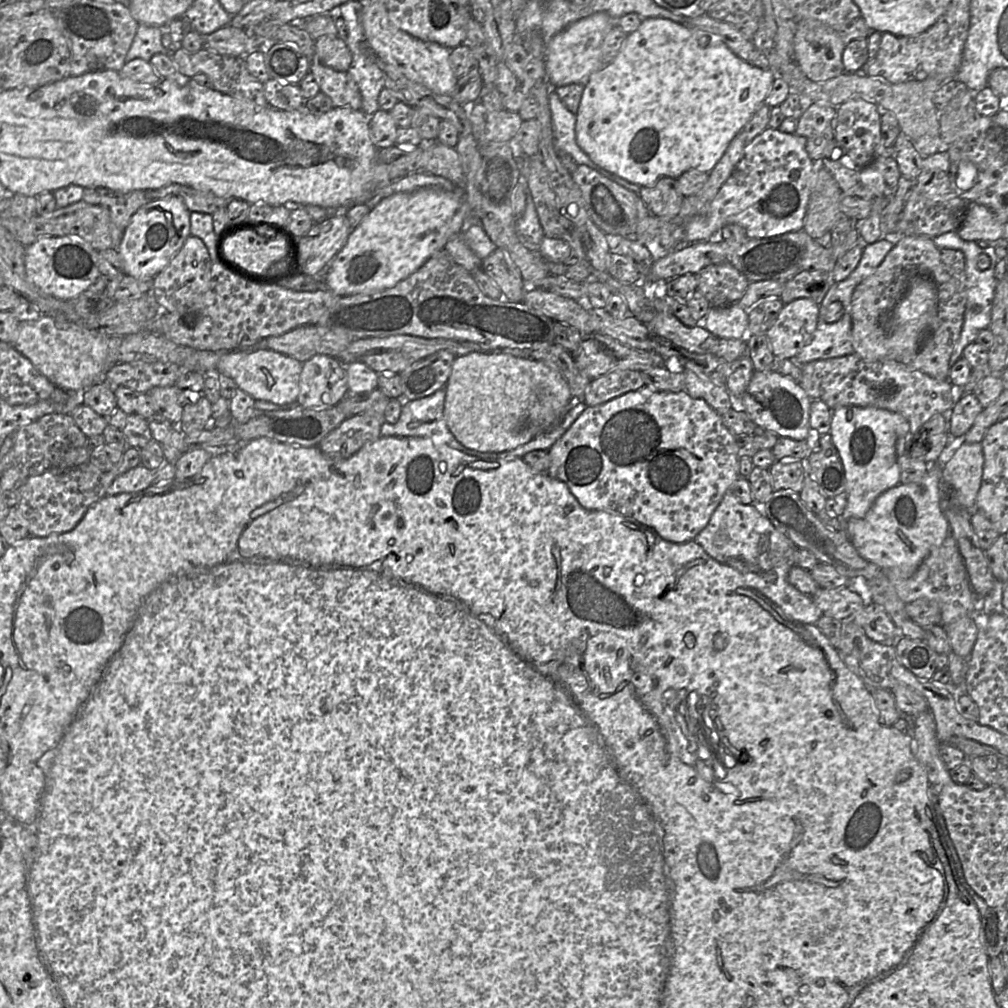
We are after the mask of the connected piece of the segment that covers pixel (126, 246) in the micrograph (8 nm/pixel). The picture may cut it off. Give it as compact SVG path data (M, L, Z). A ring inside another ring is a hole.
M179 196L158 199L138 209L123 231L122 239L117 249L123 261L124 274L138 280L149 280L164 270L190 236L190 214L191 212Z

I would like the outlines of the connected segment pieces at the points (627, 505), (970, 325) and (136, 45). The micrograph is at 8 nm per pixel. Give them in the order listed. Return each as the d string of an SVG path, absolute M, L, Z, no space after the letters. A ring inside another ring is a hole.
M651 387L631 391L606 403L587 407L570 428L548 450L550 465L546 474L564 483L572 496L586 510L604 511L621 517L631 518L654 530L662 539L687 543L708 524L713 512L739 475L738 448L733 435L722 423L721 415L712 409L703 399L691 397L685 390L679 392L658 391Z
M956 230L946 232L932 239L937 247L959 250L964 254L965 257L966 307L964 312L961 333L949 360L950 365L952 366L958 359L962 357L964 348L969 343L974 342L976 340L978 333L982 329L989 328L991 322L992 303L998 282L994 275L994 270L998 262L998 258L992 246L981 248L975 241L965 241L962 238L960 238ZM981 254L985 254L990 258L990 265L985 270L980 270L977 267L977 258Z
M139 24L134 40L126 55L126 62L135 58L150 61L152 56L158 53L168 53L163 46L163 27Z

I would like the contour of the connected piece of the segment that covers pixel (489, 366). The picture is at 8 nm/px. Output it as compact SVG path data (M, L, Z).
M503 352L456 357L446 384L445 422L466 448L481 453L513 450L550 429L575 401L565 379L545 363Z

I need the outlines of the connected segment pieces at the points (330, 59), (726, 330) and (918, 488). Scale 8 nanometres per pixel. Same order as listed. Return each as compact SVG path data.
M323 35L314 42L314 51L320 62L336 71L347 71L352 54L345 41L338 36Z
M738 303L725 307L712 307L702 325L718 338L746 339L748 310Z
M938 459L930 465L921 482L899 483L880 494L863 518L847 518L844 521L844 529L849 541L864 559L876 564L883 570L890 570L899 577L910 577L932 550L943 543L950 533L950 527L943 512L941 467L942 464Z

